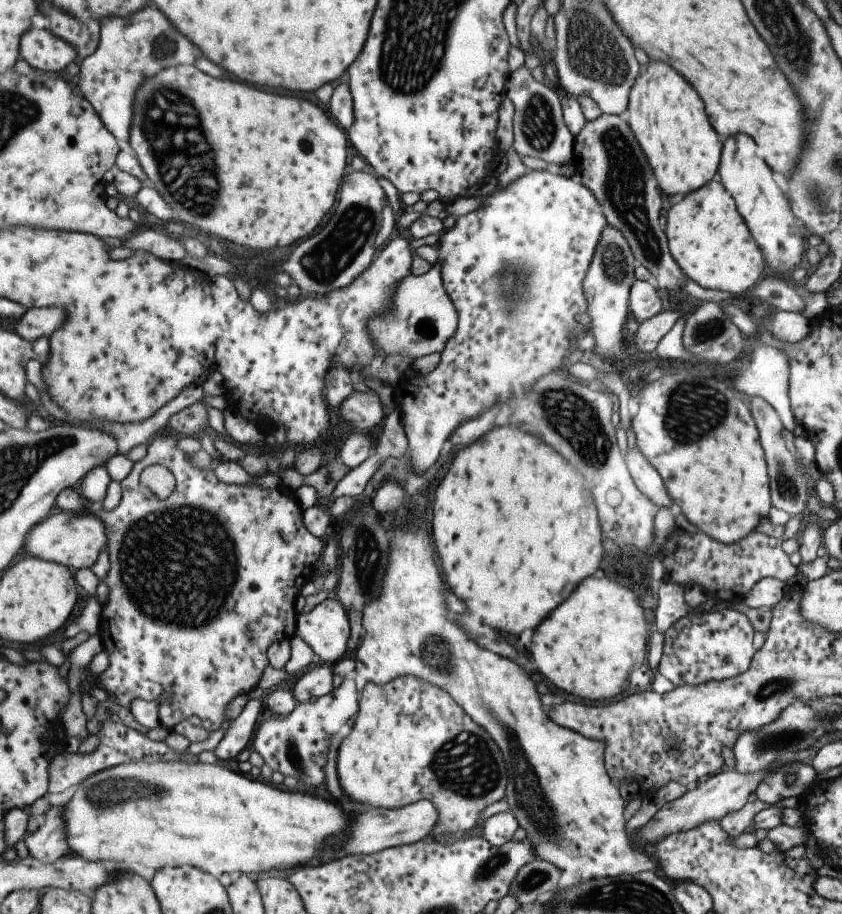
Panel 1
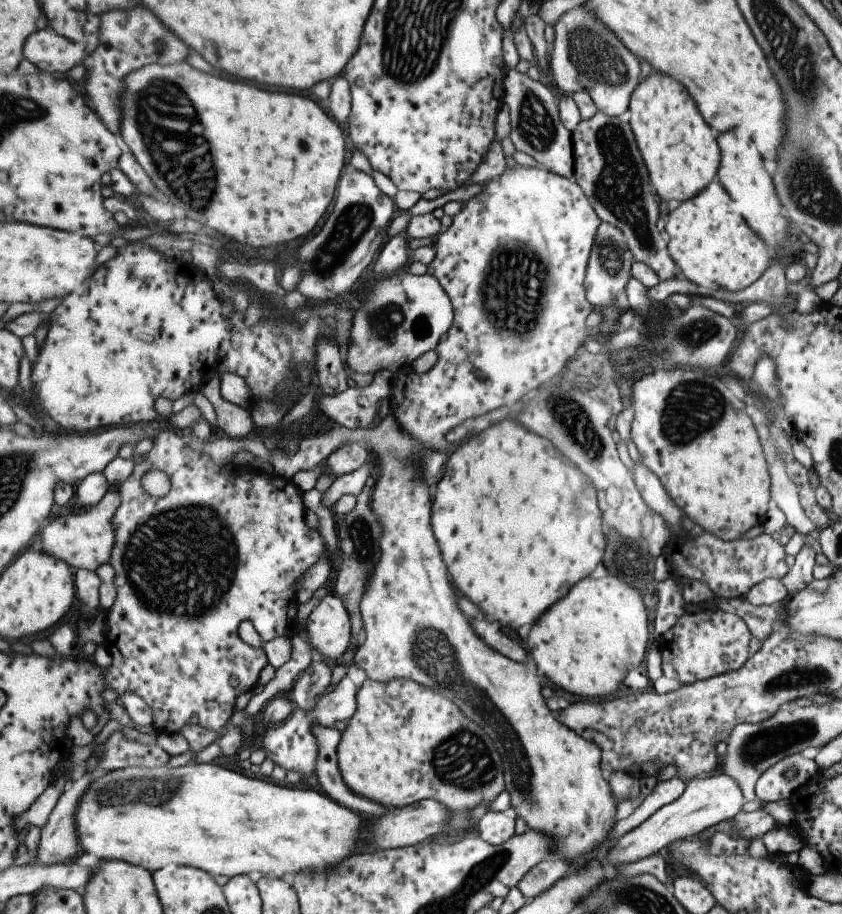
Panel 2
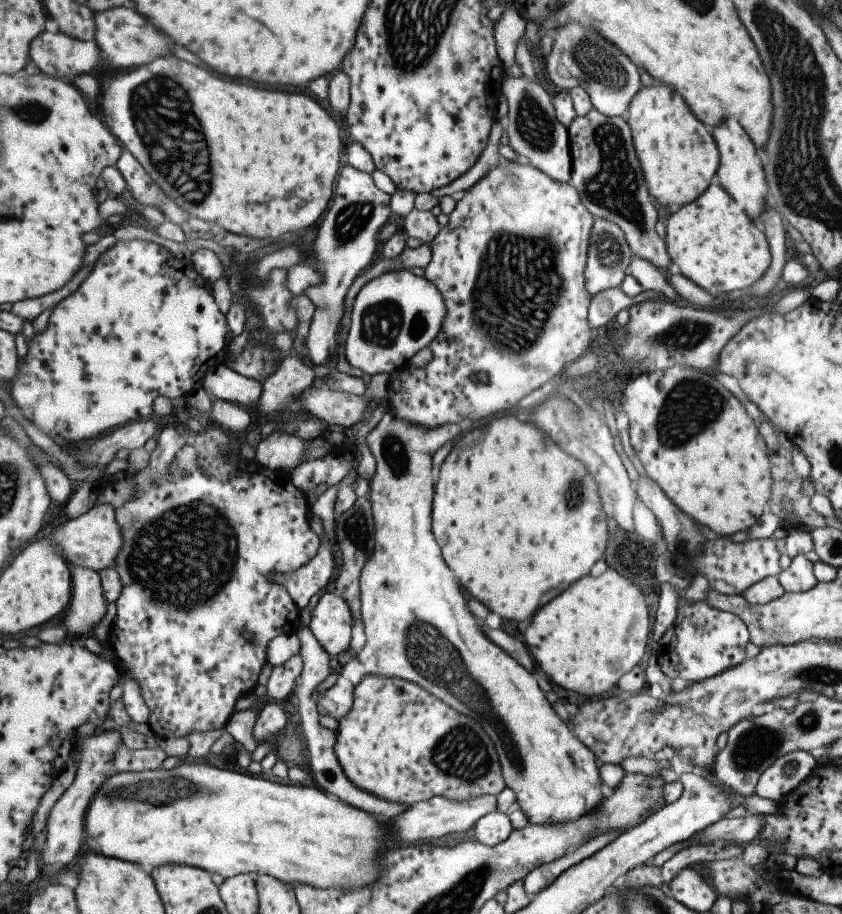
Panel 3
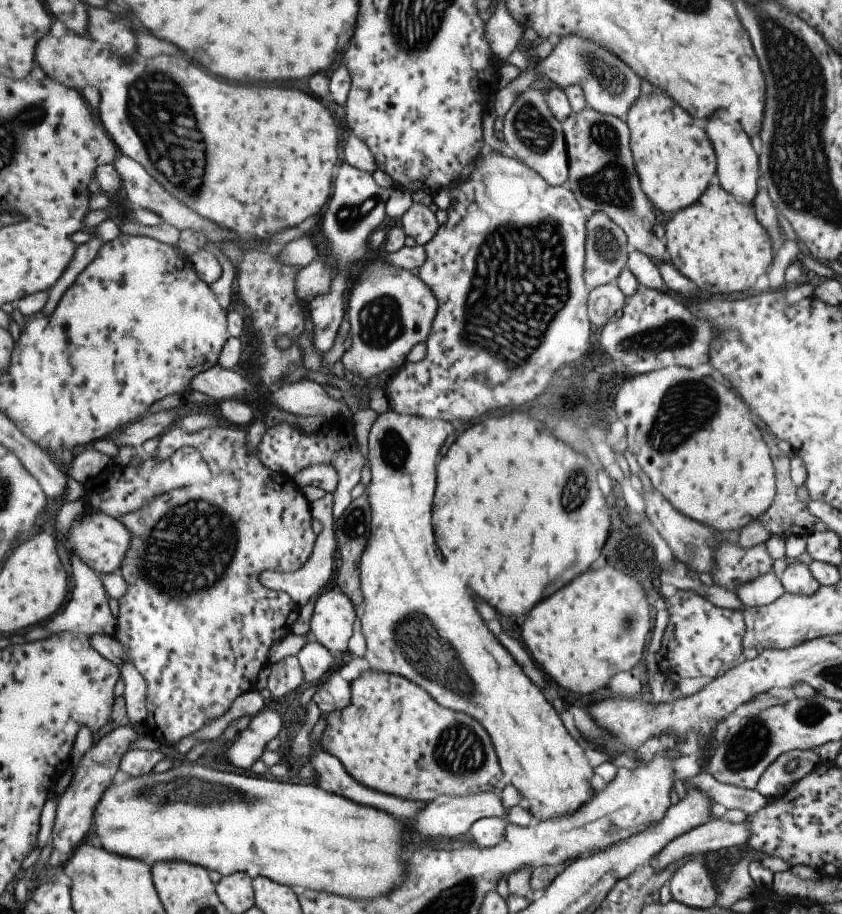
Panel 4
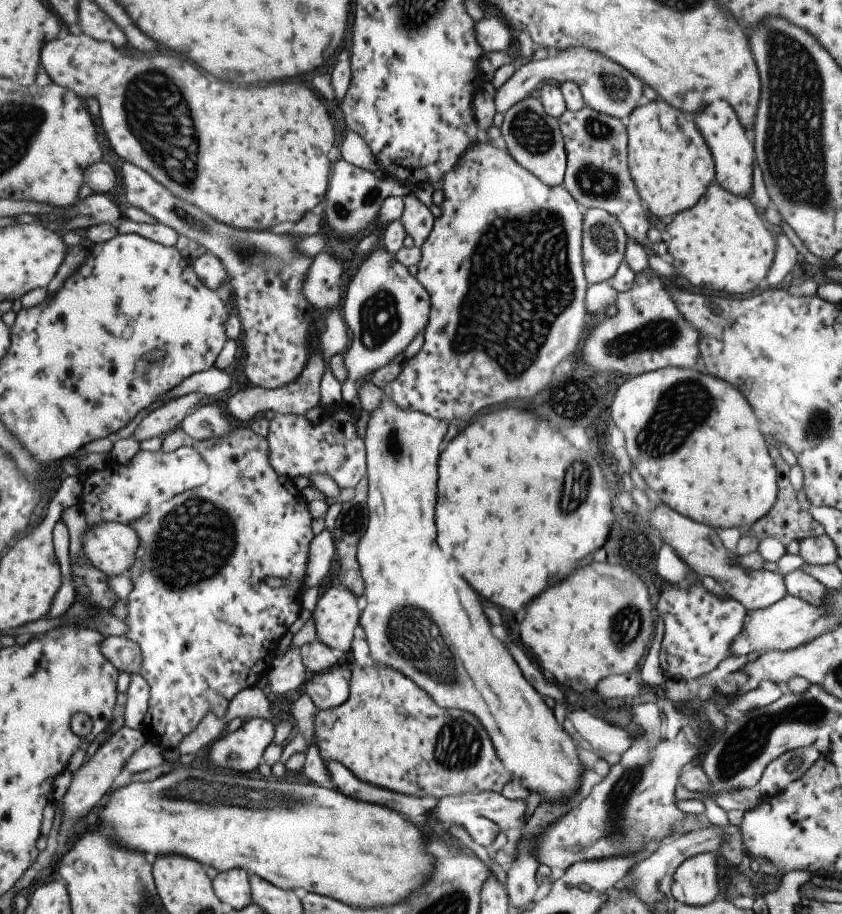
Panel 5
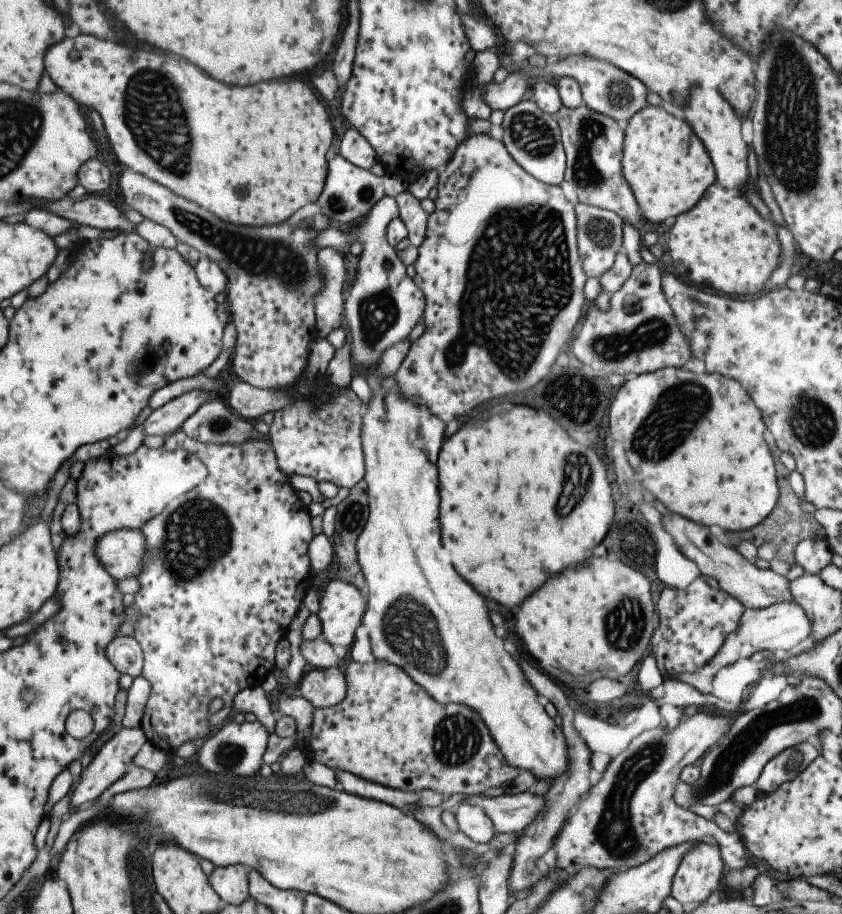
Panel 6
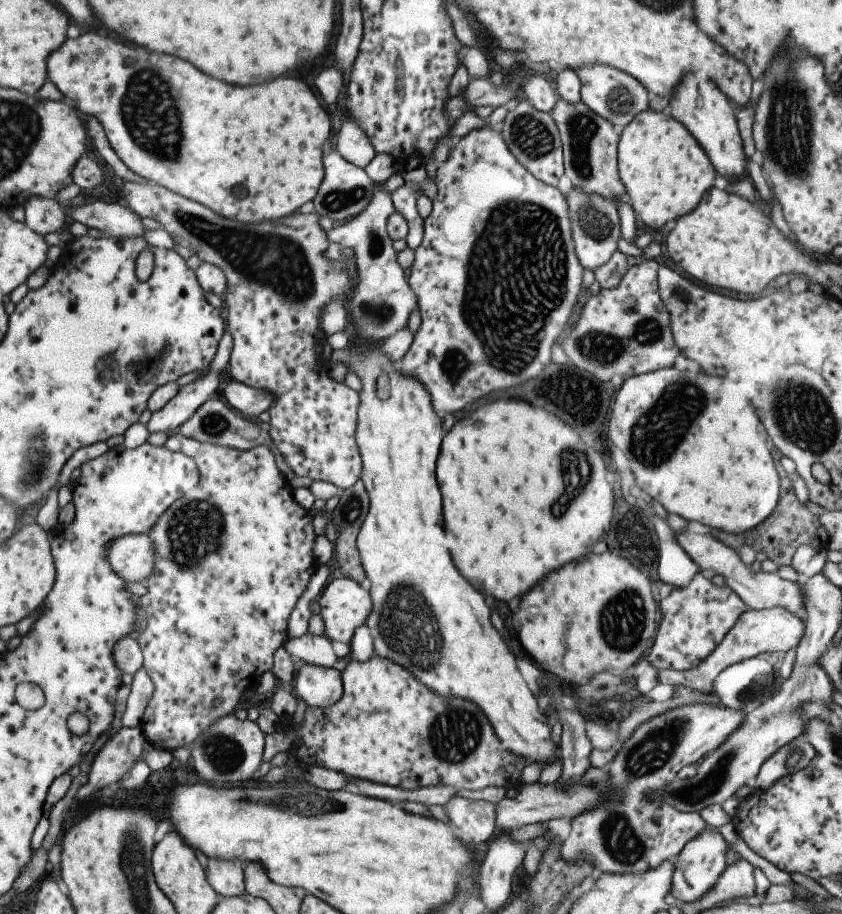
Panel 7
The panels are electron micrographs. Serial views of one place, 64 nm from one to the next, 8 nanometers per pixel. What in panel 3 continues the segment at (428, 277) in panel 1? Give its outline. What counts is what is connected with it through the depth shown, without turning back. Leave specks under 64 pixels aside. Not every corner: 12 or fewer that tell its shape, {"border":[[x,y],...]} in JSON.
{"border":[[406,269],[365,285],[345,359],[393,374],[429,347],[446,305]]}

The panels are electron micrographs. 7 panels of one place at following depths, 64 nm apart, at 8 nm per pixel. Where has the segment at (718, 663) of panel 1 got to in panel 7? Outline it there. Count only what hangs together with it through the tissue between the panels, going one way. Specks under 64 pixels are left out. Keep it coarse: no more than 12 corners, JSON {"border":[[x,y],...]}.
{"border":[[700,572],[656,606],[646,660],[695,668],[746,609]]}

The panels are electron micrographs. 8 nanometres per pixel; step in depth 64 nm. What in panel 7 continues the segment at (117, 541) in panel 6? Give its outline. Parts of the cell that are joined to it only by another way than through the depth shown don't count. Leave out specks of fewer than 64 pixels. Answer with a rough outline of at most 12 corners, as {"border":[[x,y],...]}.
{"border":[[145,533],[122,535],[106,547],[111,571],[125,583],[152,572]]}

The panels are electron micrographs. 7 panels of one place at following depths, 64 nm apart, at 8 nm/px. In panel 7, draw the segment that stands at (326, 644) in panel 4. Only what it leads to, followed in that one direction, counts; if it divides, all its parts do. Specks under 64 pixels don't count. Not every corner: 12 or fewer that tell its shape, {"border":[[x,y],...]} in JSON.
{"border":[[329,579],[317,599],[324,635],[349,644],[371,612],[355,580]]}

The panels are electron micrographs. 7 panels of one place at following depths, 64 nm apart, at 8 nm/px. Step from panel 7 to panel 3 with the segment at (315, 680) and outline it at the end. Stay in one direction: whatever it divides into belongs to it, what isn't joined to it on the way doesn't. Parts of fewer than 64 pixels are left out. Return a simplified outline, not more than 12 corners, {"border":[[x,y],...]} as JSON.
{"border":[[339,675],[318,696],[316,712],[341,719],[352,710],[353,684]]}

